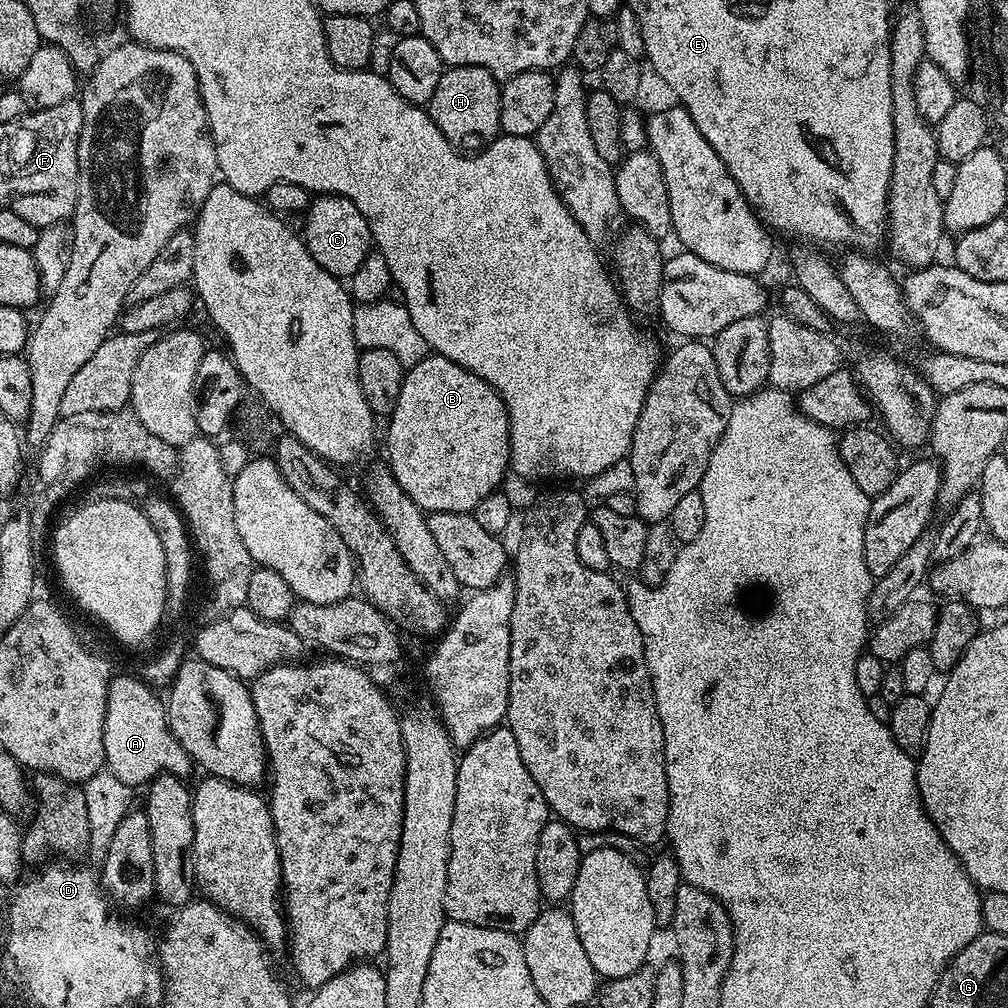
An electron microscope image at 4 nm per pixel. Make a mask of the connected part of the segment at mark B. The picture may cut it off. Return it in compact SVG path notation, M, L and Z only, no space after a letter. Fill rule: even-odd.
M429 354L424 360L418 362L417 365L405 371L402 390L398 394L398 402L394 406L394 410L387 424L388 457L386 457L386 463L388 467L391 468L394 478L398 482L398 486L402 486L402 490L406 490L406 494L409 498L413 500L419 508L424 509L425 513L475 513L478 502L482 502L482 498L486 498L491 492L497 491L497 489L501 487L500 483L503 482L504 475L509 475L510 461L512 459L512 455L510 454L510 430L508 429L508 411L502 402L502 398L488 383L482 378L478 378L478 374L474 374L470 370L458 366L458 362L450 362L450 358Z

